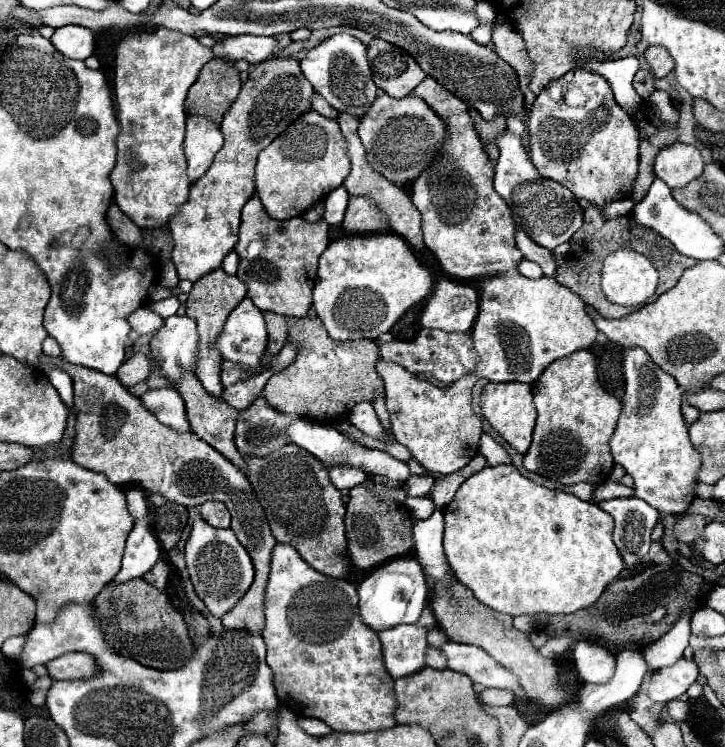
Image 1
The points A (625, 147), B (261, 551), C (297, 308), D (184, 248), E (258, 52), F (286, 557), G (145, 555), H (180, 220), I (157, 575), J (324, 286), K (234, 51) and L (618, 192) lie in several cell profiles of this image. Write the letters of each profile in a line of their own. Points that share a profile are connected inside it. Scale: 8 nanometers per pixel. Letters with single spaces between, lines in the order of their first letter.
A L
B
C
D H
E K
F
G
I
J

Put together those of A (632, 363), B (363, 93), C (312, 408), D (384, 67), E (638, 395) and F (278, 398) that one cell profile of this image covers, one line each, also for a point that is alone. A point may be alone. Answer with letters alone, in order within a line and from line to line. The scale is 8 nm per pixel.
A E
B
C F
D

